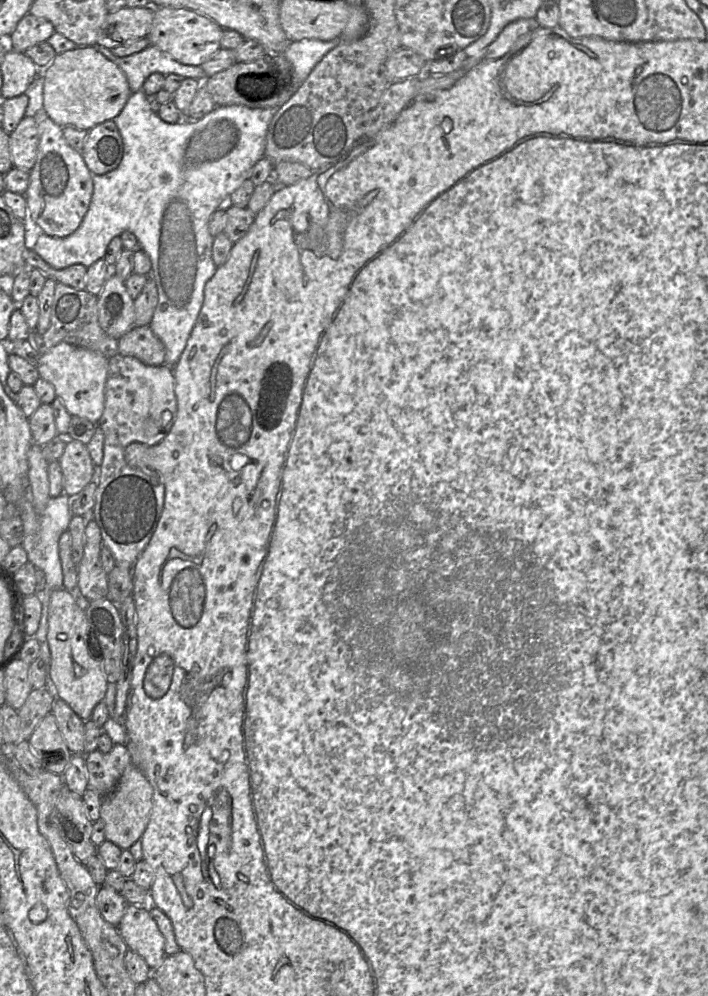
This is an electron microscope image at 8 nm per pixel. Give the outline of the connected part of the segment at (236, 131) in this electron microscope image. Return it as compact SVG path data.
M149 45L144 50L125 57L116 57L110 49L106 48L103 55L108 60L115 63L122 70L127 78L129 88L132 92L121 112L113 119L123 142L123 156L121 162L115 169L106 174L92 174L93 194L91 202L80 226L72 234L66 237L54 237L42 233L39 235L32 249L46 263L55 269L63 269L73 264L81 264L88 268L97 260L103 259L107 246L115 236L120 237L121 233L124 231L133 233L139 242L140 249L142 249L148 255L151 261L151 270L147 274L147 277L152 278L155 281L158 291L158 302L149 327L165 346L165 364L173 367L184 351L187 340L199 315L204 299L205 284L215 274L217 269L217 266L212 259L212 245L214 237L210 234L208 228L210 217L217 209L221 209L226 205L229 196L245 180L250 179L253 167L263 156L265 156L266 135L268 127L279 108L250 108L243 105L216 106L211 112L207 113L197 121L191 121L187 118L183 118L177 123L169 124L161 120L161 118L151 110L146 100L146 95L151 94L146 94L141 90L144 81L153 73L160 73L164 76L169 74L177 74L183 78L193 78L199 81L204 81L206 80L207 76L203 69L200 66L182 64L175 60L169 53L160 50L154 45Z

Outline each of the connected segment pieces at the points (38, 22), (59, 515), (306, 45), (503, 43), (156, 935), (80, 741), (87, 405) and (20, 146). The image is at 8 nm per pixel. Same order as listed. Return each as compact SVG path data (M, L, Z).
M27 13L9 36L8 47L24 53L37 43L47 41L54 32L54 26L50 21Z
M29 484L27 494L16 501L16 503L13 503L17 506L21 515L24 529L24 540L21 546L27 553L28 562L45 573L46 584L44 588L47 588L47 609L49 607L51 592L56 589L64 588L58 544L62 533L68 531L69 523L72 518L71 499L73 498L74 497L69 497L65 493L57 497L51 497L43 514L37 514L31 502L31 489Z
M337 37L329 41L301 39L288 45L282 55L293 68L296 89L300 87L321 59L341 43L342 40Z
M521 18L507 24L495 40L485 49L482 60L495 60L504 56L523 37L541 27L536 18Z
M127 905L117 926L128 950L140 955L148 966L157 969L166 957L165 942L149 906Z
M55 698L51 714L54 715L58 728L71 754L85 755L85 721L67 703L59 698Z
M60 342L40 355L37 369L40 377L53 385L70 415L97 423L104 411L108 361L102 354Z
M24 116L17 128L10 133L13 167L31 171L36 162L39 141L39 131L34 117Z

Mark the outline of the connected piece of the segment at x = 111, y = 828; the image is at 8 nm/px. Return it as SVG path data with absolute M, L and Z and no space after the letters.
M134 765L124 770L115 787L102 795L100 819L104 822L105 838L121 850L128 850L141 837L149 823L153 808L153 788L144 773Z

